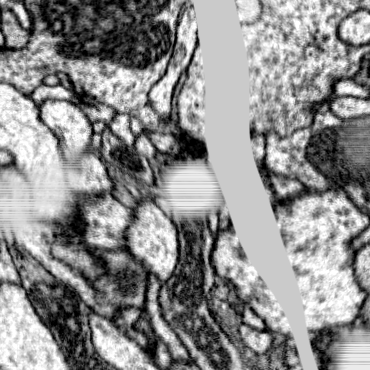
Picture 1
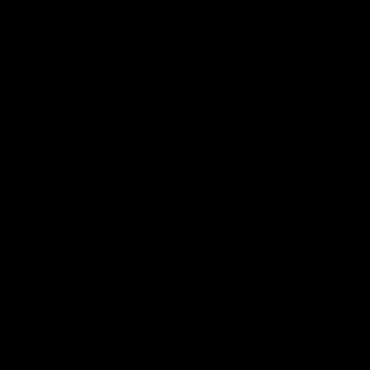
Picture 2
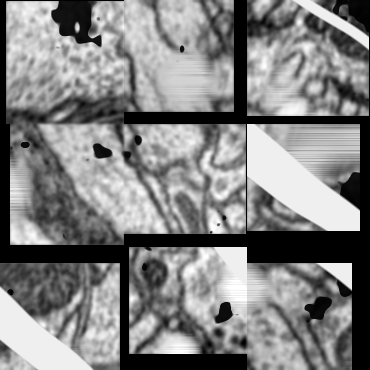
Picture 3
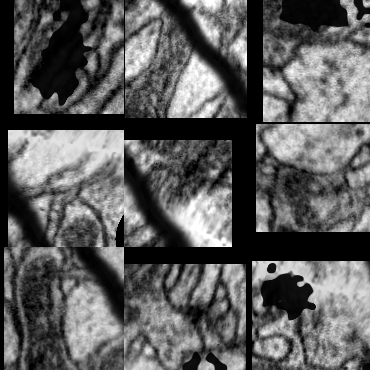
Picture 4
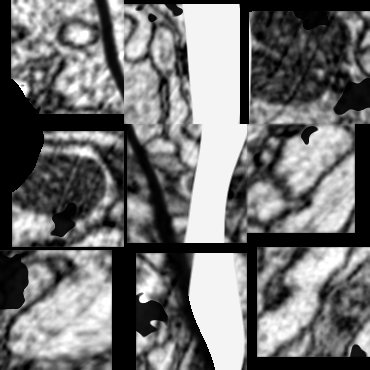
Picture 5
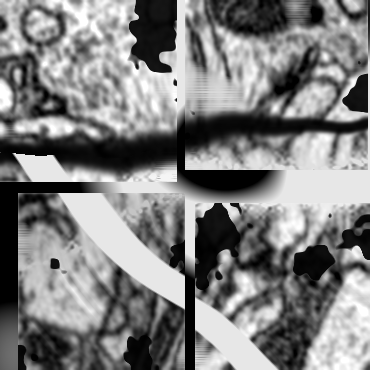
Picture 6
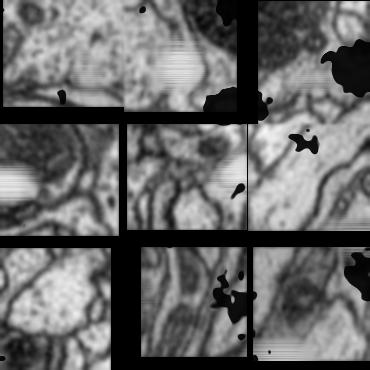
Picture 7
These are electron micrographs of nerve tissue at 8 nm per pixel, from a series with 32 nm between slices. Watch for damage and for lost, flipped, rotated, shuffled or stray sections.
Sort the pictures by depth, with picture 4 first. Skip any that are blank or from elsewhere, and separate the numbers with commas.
4, 1, 6, 5, 7, 3

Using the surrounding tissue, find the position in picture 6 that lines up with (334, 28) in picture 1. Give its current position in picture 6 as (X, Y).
(67, 26)

